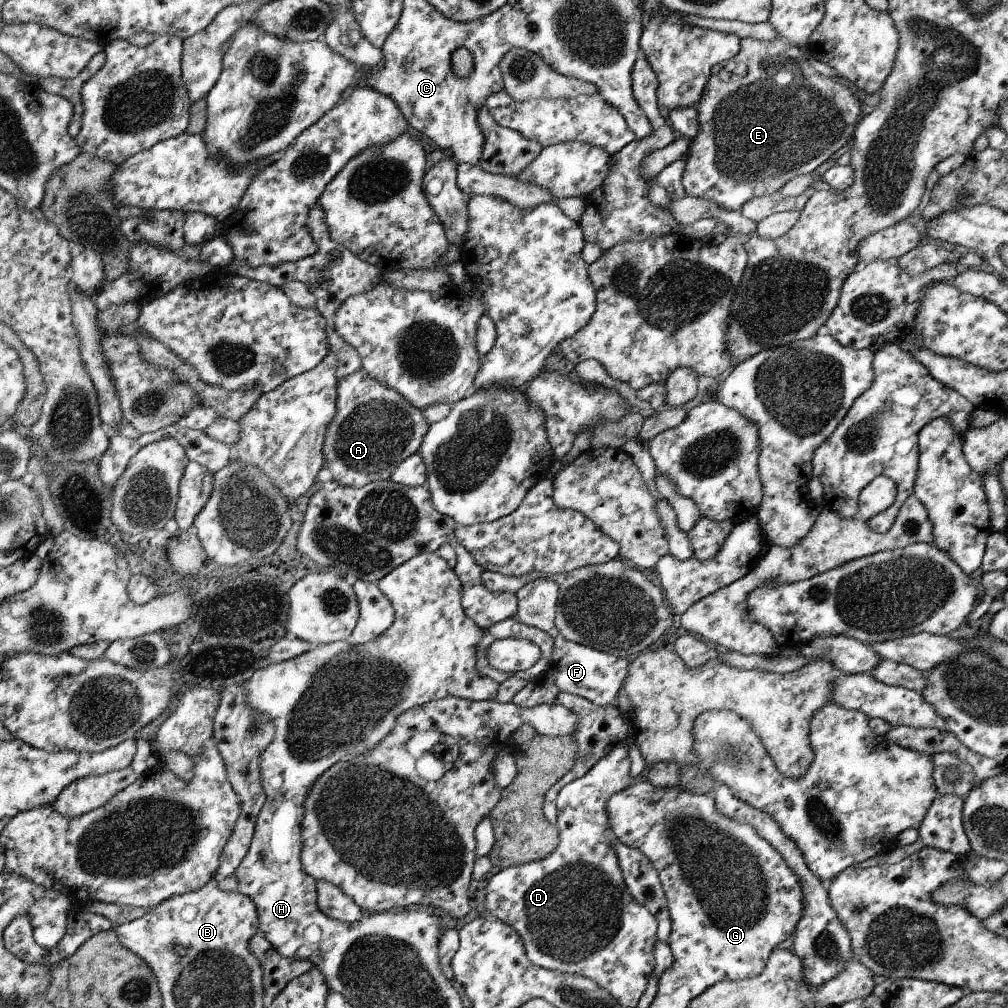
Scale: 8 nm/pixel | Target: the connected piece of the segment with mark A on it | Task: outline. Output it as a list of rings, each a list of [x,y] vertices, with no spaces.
[[[362,368],[349,373],[344,377],[337,378],[337,414],[327,426],[323,450],[324,468],[331,472],[332,480],[337,481],[344,487],[365,486],[371,481],[380,481],[389,478],[396,466],[410,454],[421,448],[422,438],[425,436],[430,425],[424,419],[423,410],[408,403],[406,399],[386,387],[374,378],[363,372]]]

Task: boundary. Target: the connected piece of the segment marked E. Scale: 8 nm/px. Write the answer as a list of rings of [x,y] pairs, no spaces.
[[[779,36],[772,41],[743,37],[733,58],[713,66],[709,85],[695,106],[701,123],[699,132],[683,157],[685,195],[711,201],[726,211],[739,211],[752,198],[779,192],[793,177],[811,174],[847,144],[854,134],[853,126],[857,126],[859,104],[845,86],[817,73],[806,59],[798,47]]]

